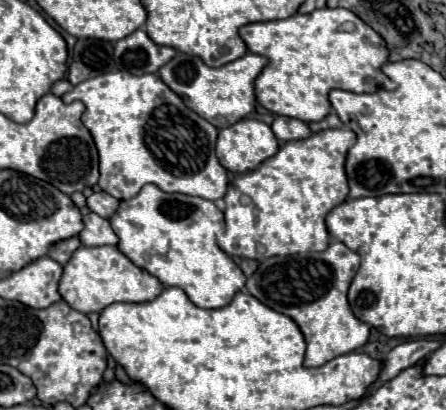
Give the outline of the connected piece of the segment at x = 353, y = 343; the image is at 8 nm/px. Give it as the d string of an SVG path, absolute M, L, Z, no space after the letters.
M331 240L323 252L307 252L295 256L275 256L263 260L247 278L247 292L275 312L295 320L301 328L307 352L305 366L321 366L331 358L361 348L369 338L369 326L357 320L347 302L347 288L359 268L359 256L345 244Z

